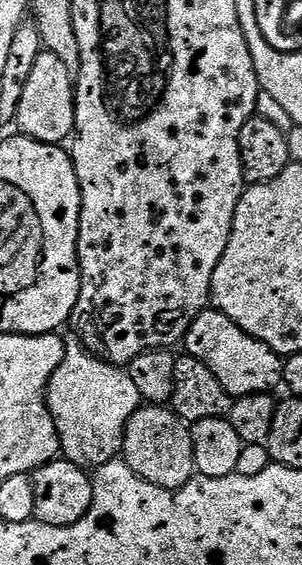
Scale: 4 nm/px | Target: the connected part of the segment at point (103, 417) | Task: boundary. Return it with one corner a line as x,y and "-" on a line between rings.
69,343
64,350
64,357
54,370
48,383
48,409
60,439
60,452
63,459
85,470
95,470
106,462
117,459
124,450
124,431
130,418
142,406
142,399
134,381
123,367
108,364
93,356
83,344

